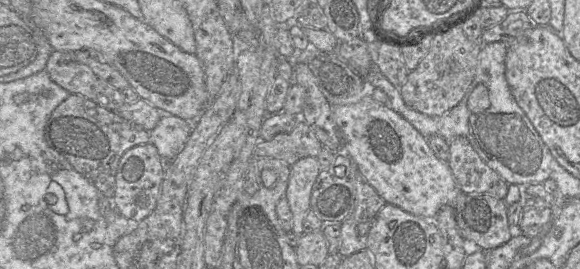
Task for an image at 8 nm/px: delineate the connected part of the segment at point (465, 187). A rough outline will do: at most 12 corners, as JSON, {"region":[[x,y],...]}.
{"region":[[467,138],[450,140],[447,164],[463,193],[504,200],[509,184]]}

